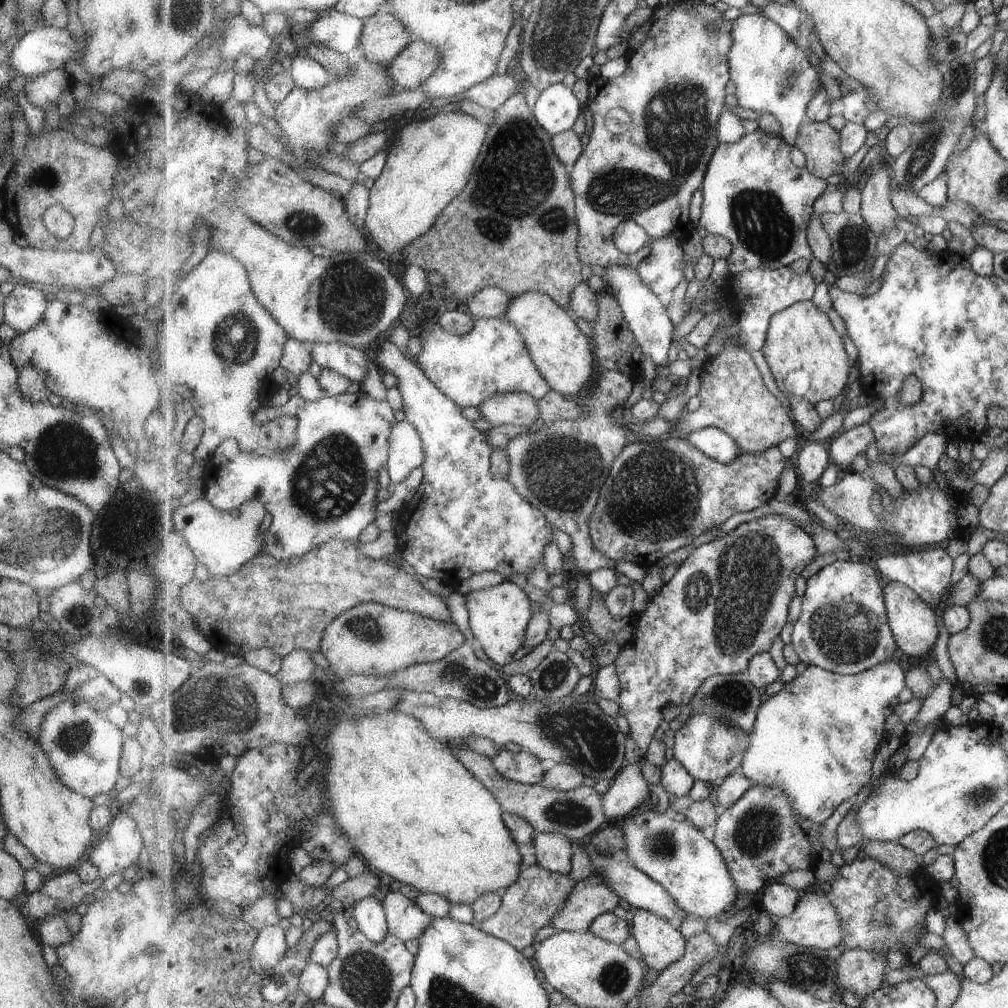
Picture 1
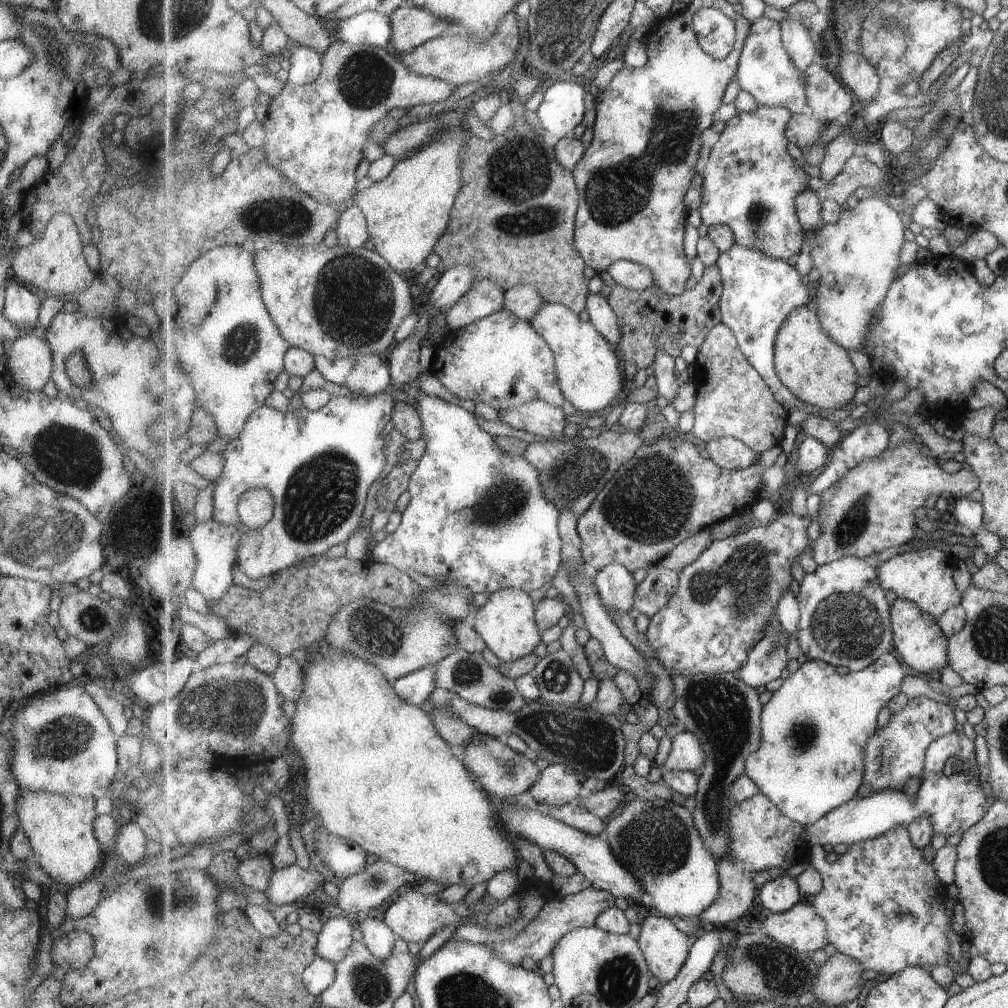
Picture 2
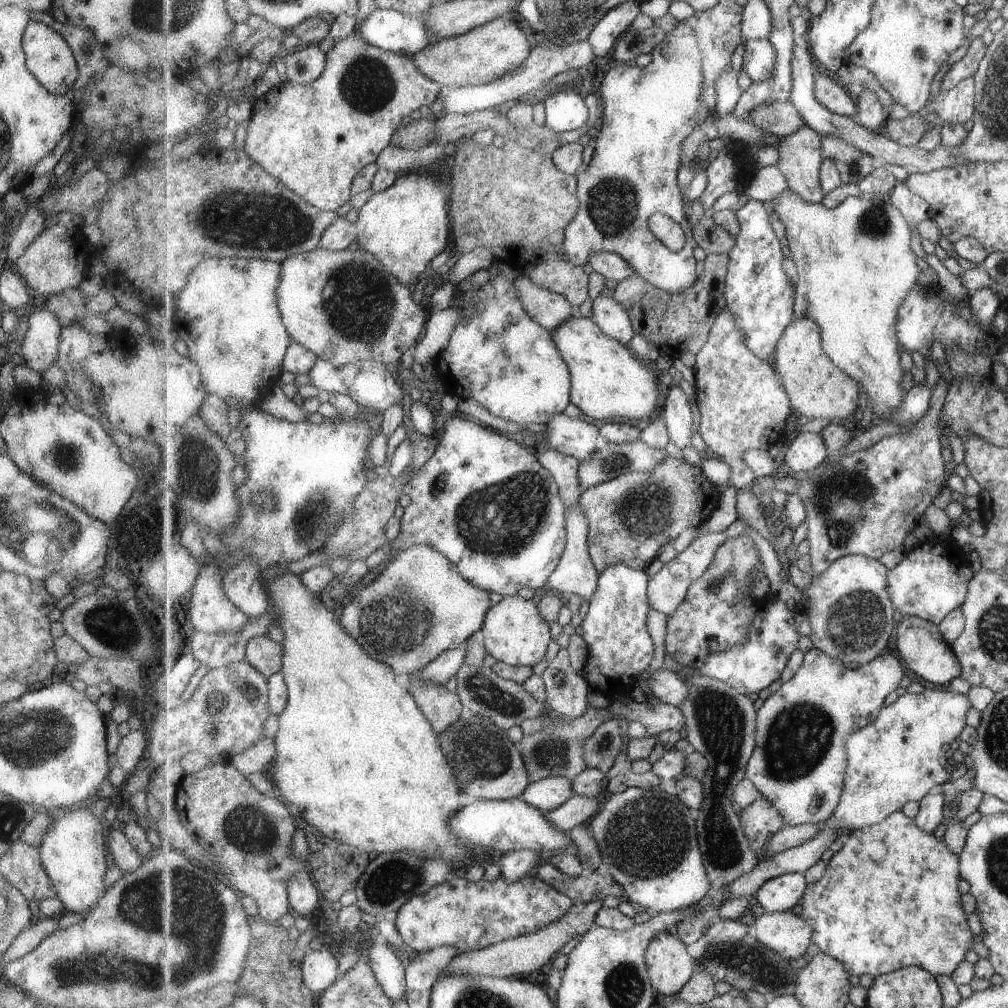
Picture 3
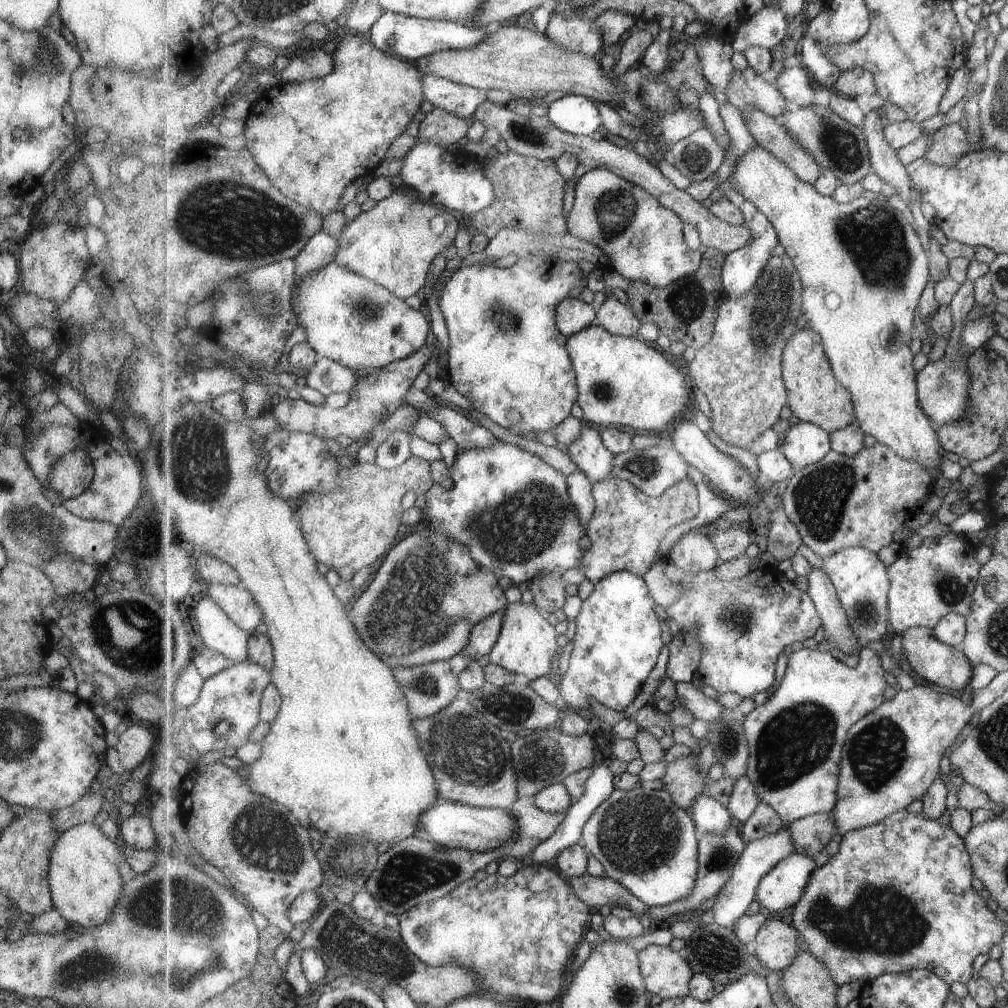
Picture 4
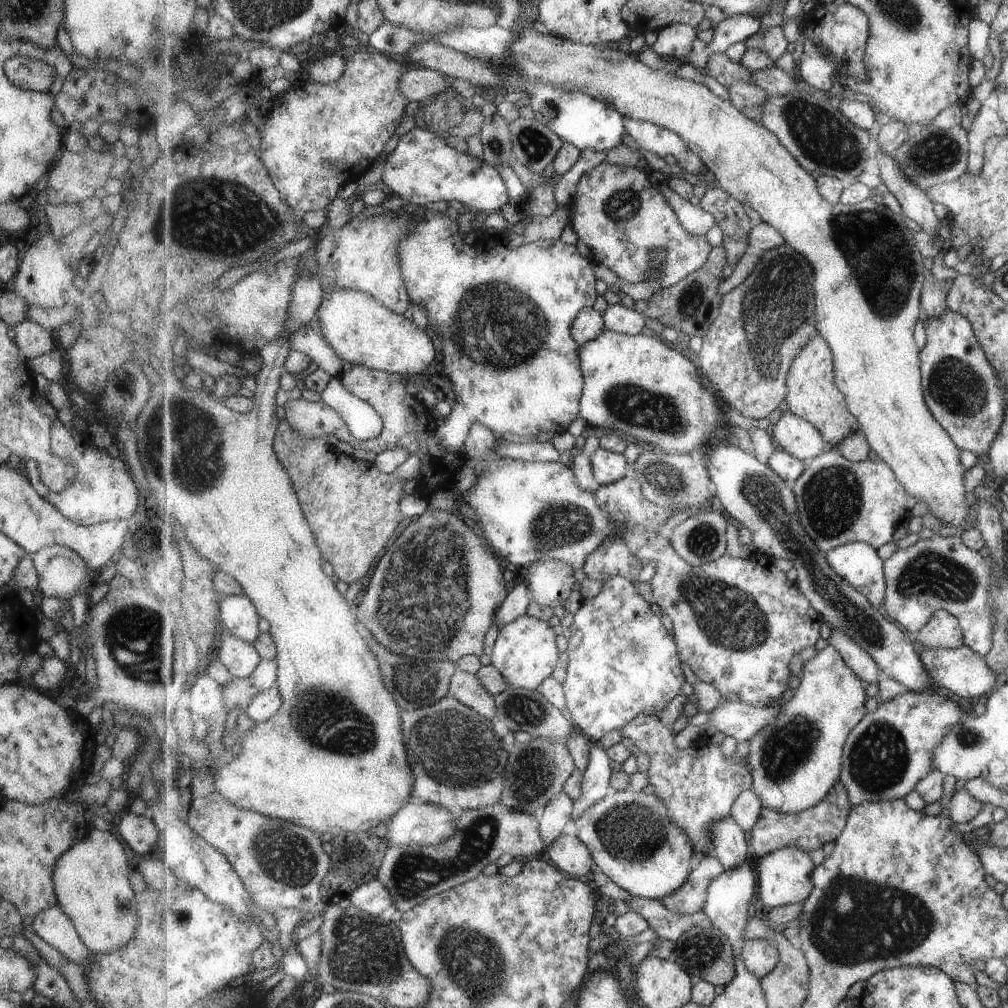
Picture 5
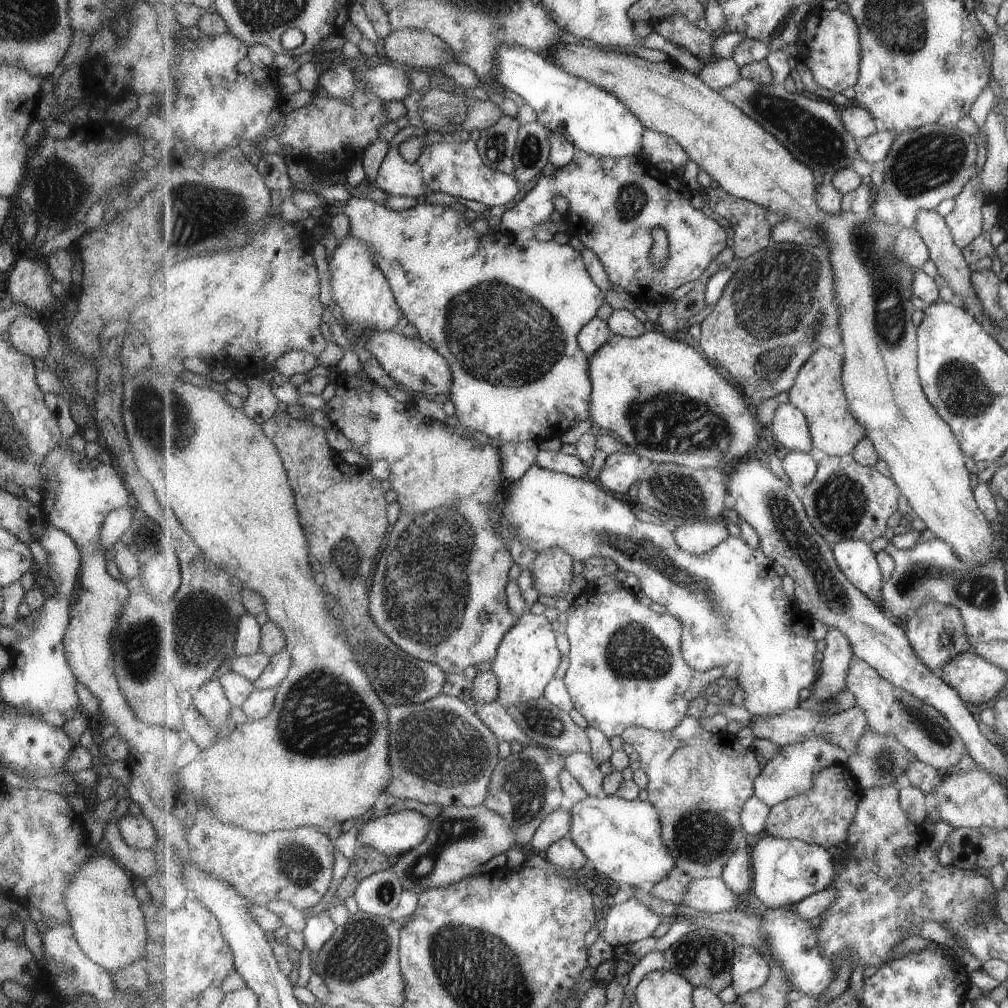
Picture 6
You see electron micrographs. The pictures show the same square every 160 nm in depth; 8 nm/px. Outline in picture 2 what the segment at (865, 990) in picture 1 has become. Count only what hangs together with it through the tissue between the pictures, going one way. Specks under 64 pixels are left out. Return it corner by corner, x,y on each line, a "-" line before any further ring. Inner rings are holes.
837,952
820,966
813,992
829,1006
843,1006
860,998
866,966
854,956

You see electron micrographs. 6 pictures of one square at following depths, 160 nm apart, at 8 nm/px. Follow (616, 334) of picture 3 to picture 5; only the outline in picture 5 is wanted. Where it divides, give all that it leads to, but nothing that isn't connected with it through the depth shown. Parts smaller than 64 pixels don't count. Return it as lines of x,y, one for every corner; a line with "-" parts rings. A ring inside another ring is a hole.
620,303
610,305
603,313
603,316
605,331
615,331
626,335
638,335
639,333
646,332
646,316

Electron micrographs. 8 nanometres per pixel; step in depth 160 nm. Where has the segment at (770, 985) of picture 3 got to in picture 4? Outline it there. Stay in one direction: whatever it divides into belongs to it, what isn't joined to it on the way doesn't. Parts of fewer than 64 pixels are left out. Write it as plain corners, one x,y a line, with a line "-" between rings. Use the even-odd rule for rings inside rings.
706,920
704,924
697,927
692,935
687,939
687,946
683,951
687,962
694,968
695,973
702,973
715,984
727,986
737,980
741,980
741,976
749,974
749,972
757,972
758,974
768,974
765,966
759,958
757,958
752,946
745,945
733,932
723,928
721,924

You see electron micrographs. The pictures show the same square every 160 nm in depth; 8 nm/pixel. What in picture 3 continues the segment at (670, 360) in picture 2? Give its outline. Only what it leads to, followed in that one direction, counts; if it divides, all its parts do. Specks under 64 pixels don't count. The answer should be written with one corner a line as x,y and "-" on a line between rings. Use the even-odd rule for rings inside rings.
678,386
668,390
661,415
666,420
672,442
679,448
691,446
691,430
695,427
693,406
687,400
687,394

